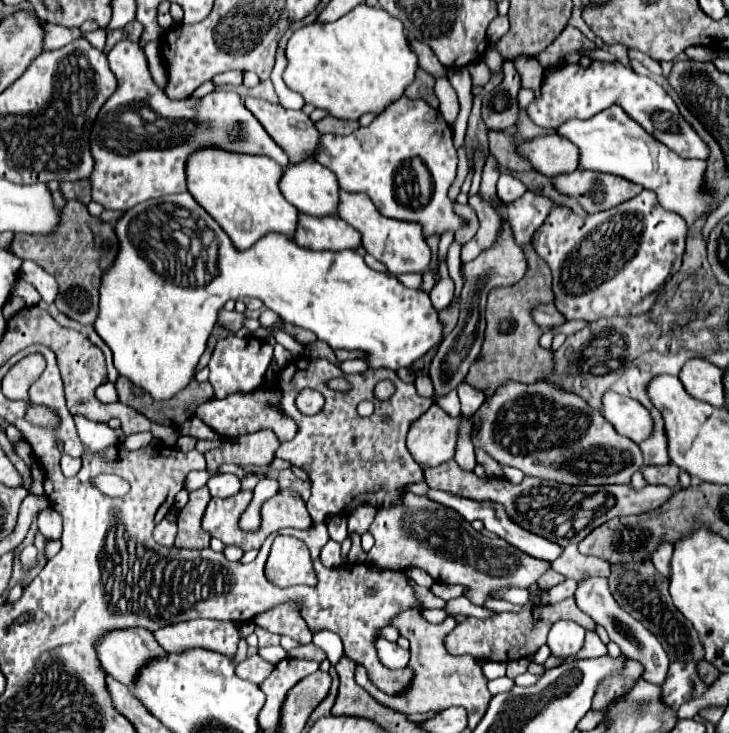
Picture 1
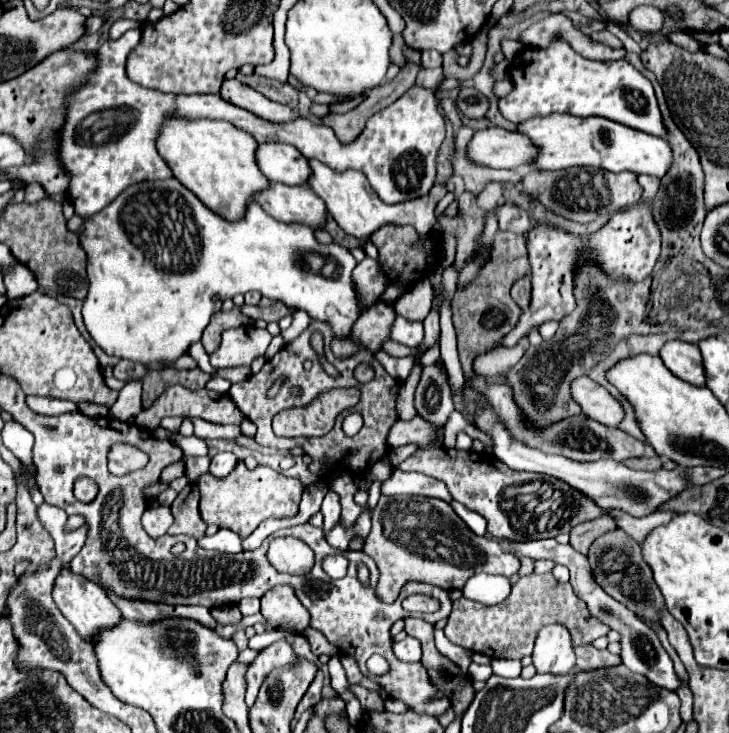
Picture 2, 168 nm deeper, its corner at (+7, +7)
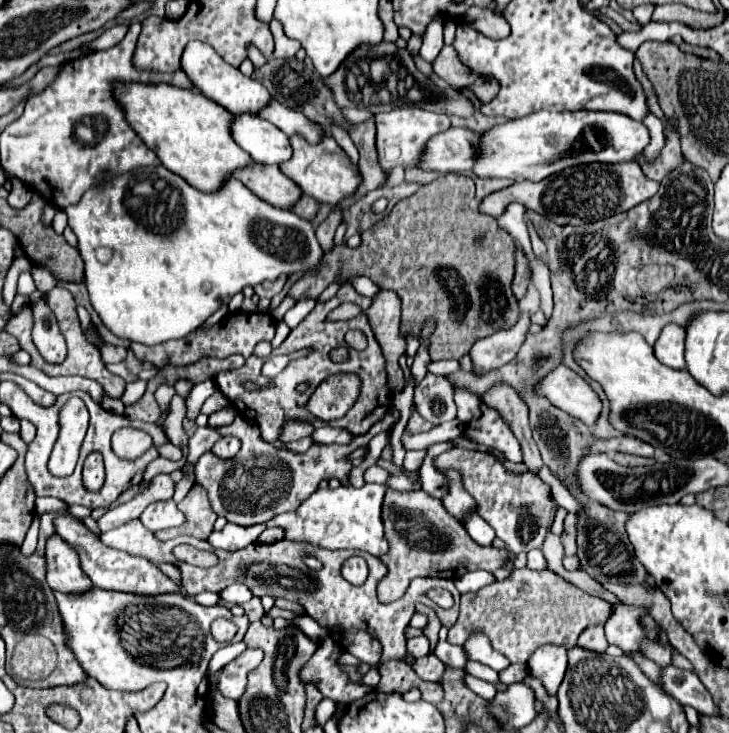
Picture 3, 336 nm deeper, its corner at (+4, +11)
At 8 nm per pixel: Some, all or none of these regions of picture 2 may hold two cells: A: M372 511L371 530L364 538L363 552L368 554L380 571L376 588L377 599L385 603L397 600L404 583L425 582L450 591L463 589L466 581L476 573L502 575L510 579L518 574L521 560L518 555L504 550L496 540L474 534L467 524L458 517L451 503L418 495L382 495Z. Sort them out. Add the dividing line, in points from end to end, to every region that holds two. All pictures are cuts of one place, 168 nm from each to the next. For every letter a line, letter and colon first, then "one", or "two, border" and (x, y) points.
A: one

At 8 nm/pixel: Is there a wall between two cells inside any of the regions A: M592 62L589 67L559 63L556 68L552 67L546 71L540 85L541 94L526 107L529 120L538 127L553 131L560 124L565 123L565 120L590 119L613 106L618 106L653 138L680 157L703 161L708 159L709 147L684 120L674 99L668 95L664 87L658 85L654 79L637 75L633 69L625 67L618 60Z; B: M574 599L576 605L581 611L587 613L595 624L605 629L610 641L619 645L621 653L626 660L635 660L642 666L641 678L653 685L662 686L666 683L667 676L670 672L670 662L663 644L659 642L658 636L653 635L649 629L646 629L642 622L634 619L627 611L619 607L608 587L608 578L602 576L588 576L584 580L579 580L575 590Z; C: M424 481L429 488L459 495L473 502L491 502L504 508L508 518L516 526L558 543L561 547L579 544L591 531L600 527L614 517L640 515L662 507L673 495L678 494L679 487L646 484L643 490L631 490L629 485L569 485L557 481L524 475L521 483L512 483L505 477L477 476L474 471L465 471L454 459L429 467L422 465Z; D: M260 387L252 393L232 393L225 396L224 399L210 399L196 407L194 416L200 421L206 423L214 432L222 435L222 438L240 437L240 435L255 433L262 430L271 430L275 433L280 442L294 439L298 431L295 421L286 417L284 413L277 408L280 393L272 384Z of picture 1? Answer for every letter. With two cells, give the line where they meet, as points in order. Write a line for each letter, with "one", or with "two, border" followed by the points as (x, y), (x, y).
A: one
B: one
C: one
D: one

